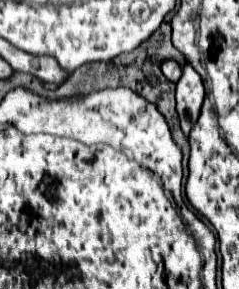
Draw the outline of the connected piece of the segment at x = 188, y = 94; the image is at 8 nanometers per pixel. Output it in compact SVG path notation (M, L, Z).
M190 63L182 67L182 77L176 83L176 111L180 117L182 131L188 135L192 125L200 115L200 107L204 101L204 85L200 75L194 71Z

